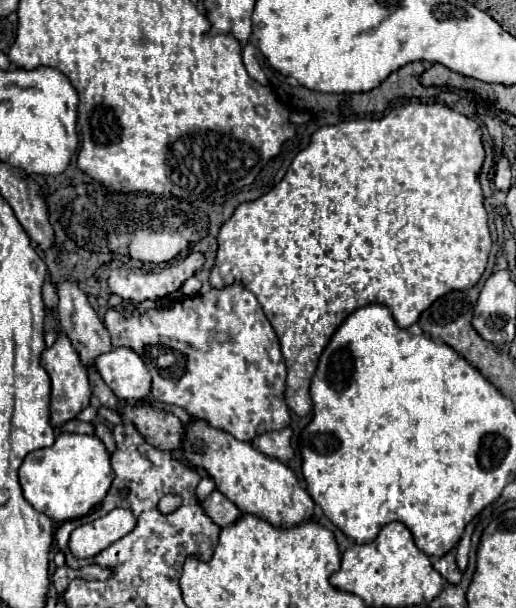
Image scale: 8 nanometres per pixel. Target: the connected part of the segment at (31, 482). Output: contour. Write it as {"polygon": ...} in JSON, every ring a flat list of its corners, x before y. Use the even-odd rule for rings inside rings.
{"polygon":[[60,433,52,447,32,451,20,467,20,485,26,501,58,523,78,519,102,503,112,481,110,455,96,435]]}

